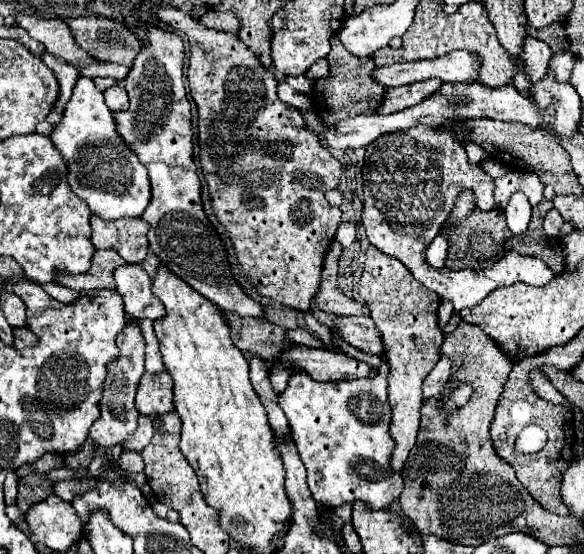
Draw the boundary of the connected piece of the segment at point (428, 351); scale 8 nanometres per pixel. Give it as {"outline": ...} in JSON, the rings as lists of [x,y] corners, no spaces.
{"outline":[[[368,246],[364,274],[360,278],[358,290],[372,312],[372,320],[376,322],[376,328],[382,334],[386,348],[382,358],[390,362],[388,402],[392,406],[392,438],[396,440],[396,450],[392,454],[392,468],[400,470],[408,458],[410,448],[416,444],[420,408],[424,404],[422,382],[426,374],[440,360],[440,344],[444,340],[436,316],[440,306],[440,296],[424,288],[400,260],[382,254],[374,246]]]}

